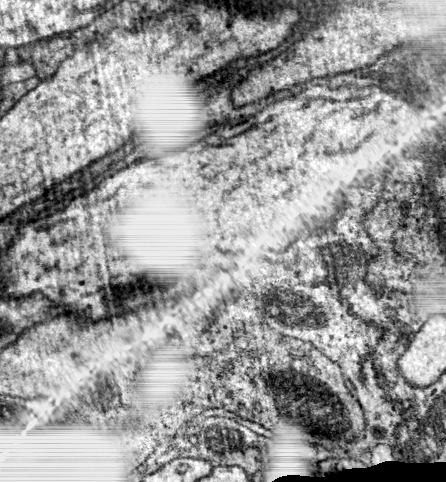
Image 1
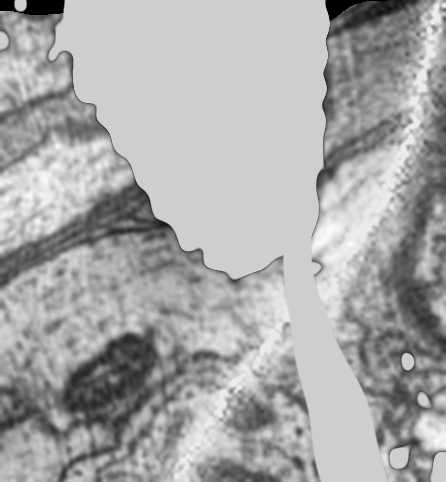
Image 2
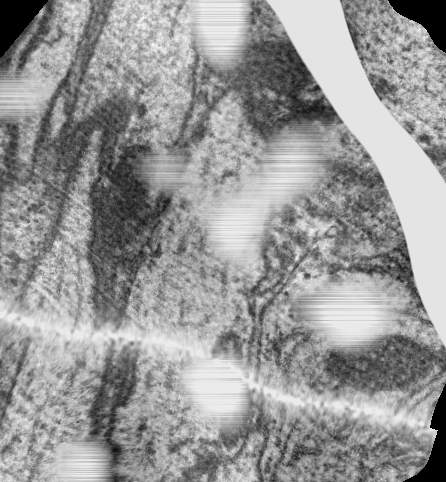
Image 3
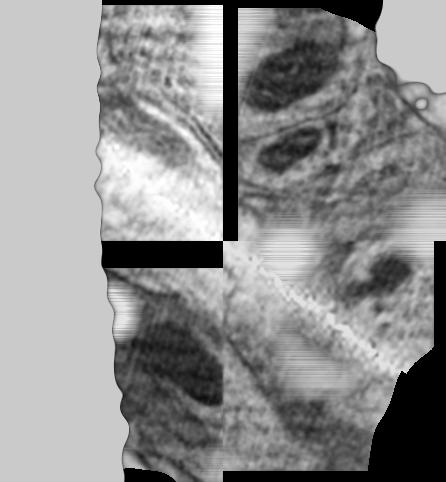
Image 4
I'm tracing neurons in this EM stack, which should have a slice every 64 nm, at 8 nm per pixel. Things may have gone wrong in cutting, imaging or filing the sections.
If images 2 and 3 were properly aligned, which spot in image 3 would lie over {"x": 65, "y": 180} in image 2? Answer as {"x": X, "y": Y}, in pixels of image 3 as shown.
{"x": 62, "y": 277}

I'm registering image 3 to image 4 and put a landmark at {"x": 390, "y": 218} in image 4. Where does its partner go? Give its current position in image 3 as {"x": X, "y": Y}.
{"x": 344, "y": 192}

